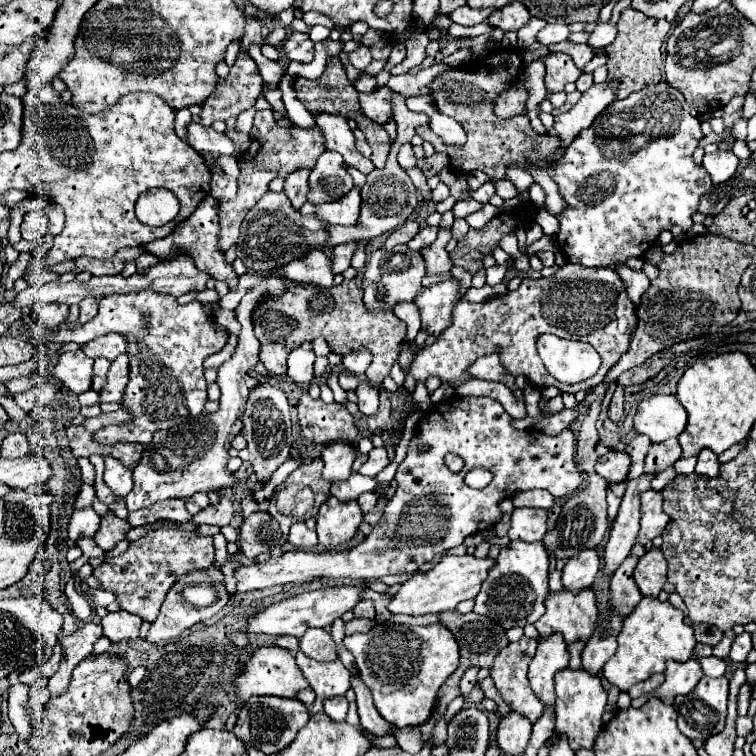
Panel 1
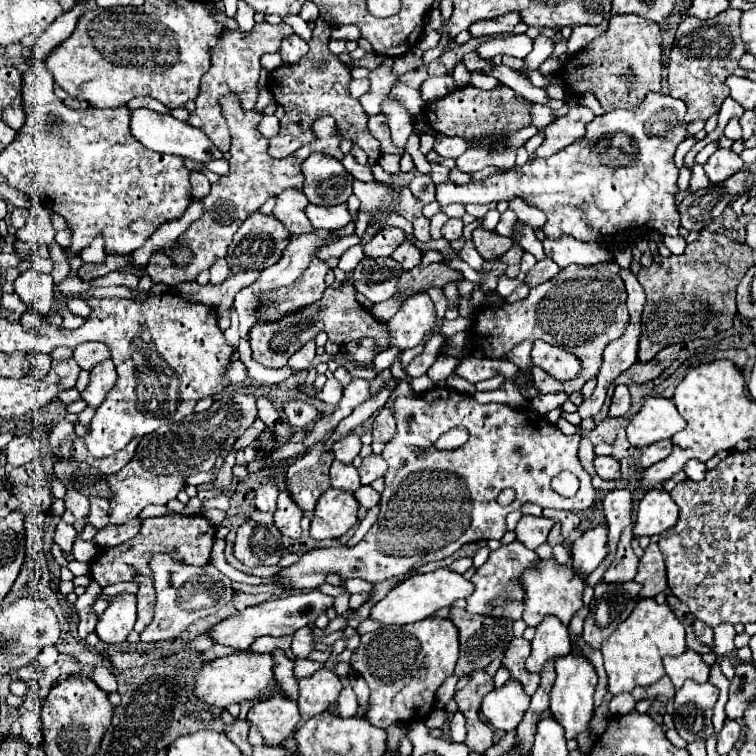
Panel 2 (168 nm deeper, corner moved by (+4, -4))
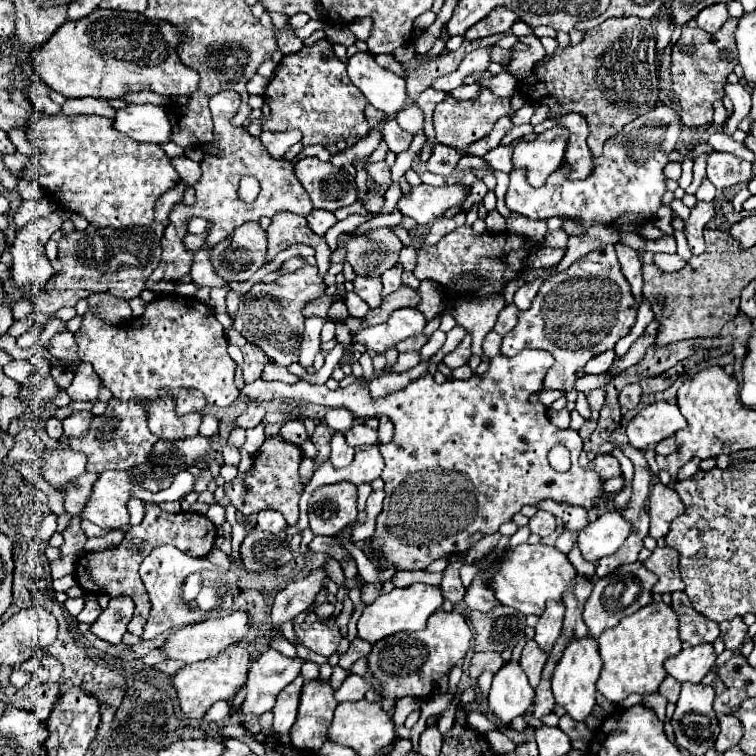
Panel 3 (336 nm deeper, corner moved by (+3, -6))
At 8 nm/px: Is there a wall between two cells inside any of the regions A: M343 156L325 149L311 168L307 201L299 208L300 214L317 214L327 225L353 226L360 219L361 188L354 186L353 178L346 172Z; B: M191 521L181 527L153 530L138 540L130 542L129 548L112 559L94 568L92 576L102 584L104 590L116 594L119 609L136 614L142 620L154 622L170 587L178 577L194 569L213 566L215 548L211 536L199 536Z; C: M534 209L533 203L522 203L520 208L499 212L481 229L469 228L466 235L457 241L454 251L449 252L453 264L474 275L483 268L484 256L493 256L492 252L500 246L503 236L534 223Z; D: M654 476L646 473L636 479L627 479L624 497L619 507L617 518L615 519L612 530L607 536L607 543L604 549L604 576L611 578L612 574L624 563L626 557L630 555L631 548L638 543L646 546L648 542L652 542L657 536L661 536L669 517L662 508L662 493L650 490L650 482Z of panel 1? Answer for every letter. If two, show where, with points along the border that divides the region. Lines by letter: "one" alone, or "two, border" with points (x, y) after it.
A: two, border (354, 187), (333, 201), (319, 204), (307, 201)
B: one
C: one
D: two, border (649, 489), (639, 496), (640, 517), (635, 537), (637, 542)

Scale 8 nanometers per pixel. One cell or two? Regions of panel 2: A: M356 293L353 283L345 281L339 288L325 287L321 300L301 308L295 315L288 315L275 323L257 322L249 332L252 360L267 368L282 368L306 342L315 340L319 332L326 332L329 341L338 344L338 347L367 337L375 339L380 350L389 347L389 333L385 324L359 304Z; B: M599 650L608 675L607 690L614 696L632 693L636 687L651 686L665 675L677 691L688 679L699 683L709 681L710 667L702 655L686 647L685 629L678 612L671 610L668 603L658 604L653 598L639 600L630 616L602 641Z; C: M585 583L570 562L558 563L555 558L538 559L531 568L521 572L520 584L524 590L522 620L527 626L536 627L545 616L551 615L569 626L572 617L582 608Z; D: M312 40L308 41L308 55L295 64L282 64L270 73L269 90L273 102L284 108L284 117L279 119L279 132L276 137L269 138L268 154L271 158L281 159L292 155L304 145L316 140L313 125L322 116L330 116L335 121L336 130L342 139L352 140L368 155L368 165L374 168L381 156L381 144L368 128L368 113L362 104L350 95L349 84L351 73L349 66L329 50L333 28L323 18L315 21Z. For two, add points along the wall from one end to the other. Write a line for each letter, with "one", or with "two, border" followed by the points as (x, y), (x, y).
A: one
B: two, border (686, 648), (678, 655), (667, 655), (662, 660), (666, 674)
C: one
D: one

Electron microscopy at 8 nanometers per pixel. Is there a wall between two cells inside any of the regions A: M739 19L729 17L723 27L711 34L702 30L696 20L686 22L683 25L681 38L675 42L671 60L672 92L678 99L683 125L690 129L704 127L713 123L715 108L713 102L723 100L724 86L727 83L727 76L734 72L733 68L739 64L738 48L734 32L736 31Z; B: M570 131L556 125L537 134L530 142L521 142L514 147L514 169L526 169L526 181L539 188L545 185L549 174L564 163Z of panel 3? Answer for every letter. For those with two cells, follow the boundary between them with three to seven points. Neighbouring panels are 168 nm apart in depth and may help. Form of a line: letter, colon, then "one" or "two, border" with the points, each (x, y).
A: one
B: one

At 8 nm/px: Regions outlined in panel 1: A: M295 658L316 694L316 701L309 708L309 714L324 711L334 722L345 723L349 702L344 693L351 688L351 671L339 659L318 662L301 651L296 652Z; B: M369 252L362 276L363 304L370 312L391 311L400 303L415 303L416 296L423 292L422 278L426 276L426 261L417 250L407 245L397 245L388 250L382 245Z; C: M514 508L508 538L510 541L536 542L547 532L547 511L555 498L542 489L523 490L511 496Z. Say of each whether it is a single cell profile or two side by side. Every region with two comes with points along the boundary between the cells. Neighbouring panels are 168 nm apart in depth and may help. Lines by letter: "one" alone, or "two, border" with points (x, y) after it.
A: two, border (343, 695), (328, 697), (322, 704), (323, 710)
B: one
C: two, border (516, 508), (519, 506), (537, 506), (547, 510)

